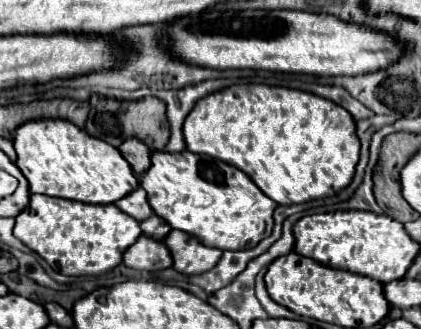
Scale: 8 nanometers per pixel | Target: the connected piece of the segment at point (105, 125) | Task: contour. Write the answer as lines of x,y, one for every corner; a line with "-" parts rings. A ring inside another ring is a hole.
93,95
91,97
91,113
89,113
89,121
85,125
85,131
91,133
93,137
105,139
113,147
119,147
121,139
137,137
149,149
163,151
163,147
169,141
169,123
165,117
165,103
155,97
145,97
145,99
131,103
131,101
117,101
117,99

